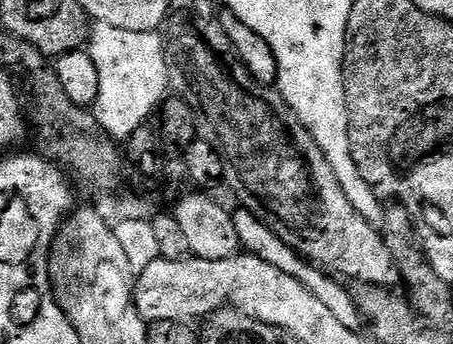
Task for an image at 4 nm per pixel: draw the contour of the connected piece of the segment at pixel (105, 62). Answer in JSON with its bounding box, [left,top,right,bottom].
[89,24,168,142]

